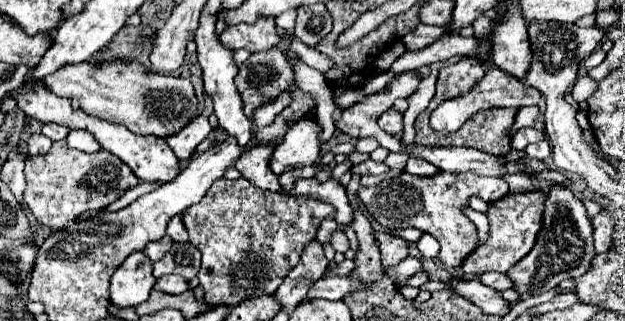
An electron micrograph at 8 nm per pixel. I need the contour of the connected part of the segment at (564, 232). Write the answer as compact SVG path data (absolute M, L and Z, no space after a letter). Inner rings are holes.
M553 183L545 193L543 227L537 235L535 247L529 251L527 257L523 257L523 263L511 267L507 275L515 279L515 289L519 291L521 299L525 299L557 287L563 279L585 275L595 255L597 251L593 245L593 227L587 217L585 205L565 185Z

